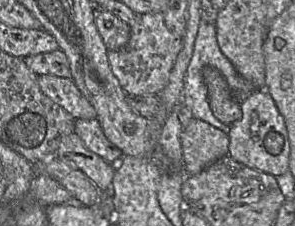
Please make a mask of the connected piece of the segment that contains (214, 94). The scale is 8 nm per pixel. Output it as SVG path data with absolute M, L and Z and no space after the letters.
M205 66L202 76L207 87L208 101L213 115L231 126L241 117L241 104L218 69Z

